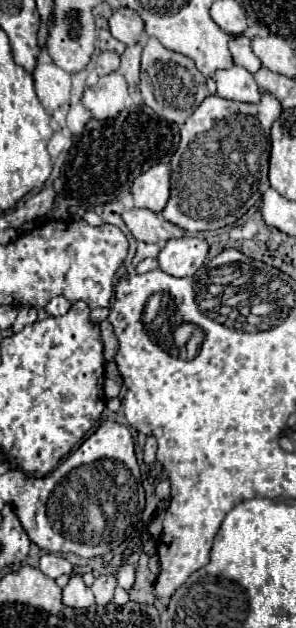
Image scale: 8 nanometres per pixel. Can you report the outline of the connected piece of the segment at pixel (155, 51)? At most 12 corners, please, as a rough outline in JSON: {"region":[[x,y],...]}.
{"region":[[149,38],[141,96],[181,126],[209,96],[191,58]]}

